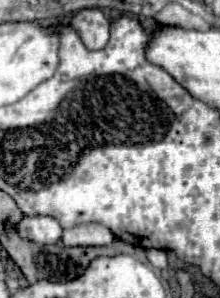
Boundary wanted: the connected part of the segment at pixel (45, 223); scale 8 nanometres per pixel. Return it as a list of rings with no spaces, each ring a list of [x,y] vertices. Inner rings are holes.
[[[24,217],[18,223],[16,231],[20,233],[20,237],[40,245],[56,243],[62,237],[62,227],[54,217]]]

